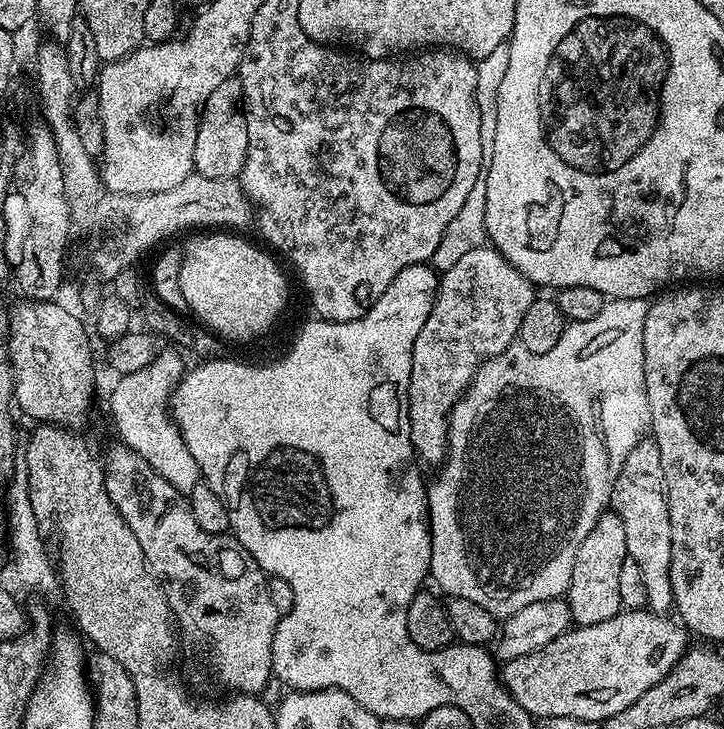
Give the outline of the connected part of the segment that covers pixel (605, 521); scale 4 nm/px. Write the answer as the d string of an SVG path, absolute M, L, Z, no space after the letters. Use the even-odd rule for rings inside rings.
M605 511L604 515L598 518L594 530L586 534L582 546L578 546L578 554L574 558L566 599L568 608L572 611L572 619L577 625L606 622L608 618L614 618L621 612L618 574L622 571L622 562L627 559L626 529L615 512Z

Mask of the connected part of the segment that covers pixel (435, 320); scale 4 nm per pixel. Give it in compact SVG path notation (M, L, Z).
M491 246L471 250L440 276L430 318L414 338L408 383L412 451L421 465L439 465L445 459L452 407L469 387L476 369L519 337L522 318L537 298L532 283Z

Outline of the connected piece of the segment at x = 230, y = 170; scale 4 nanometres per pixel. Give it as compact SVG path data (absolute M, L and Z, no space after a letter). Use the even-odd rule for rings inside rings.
M239 75L226 78L226 82L221 82L214 90L214 94L210 94L210 98L206 98L206 102L200 110L200 121L196 127L195 175L206 178L222 178L223 180L239 177L248 149L243 103L244 87Z

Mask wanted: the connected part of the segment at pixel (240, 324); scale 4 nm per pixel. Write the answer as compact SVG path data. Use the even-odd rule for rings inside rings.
M216 230L197 236L200 237L189 248L183 249L182 270L178 274L188 312L228 340L252 340L270 331L288 300L288 284L283 270L276 265L277 257L267 256L240 234Z

